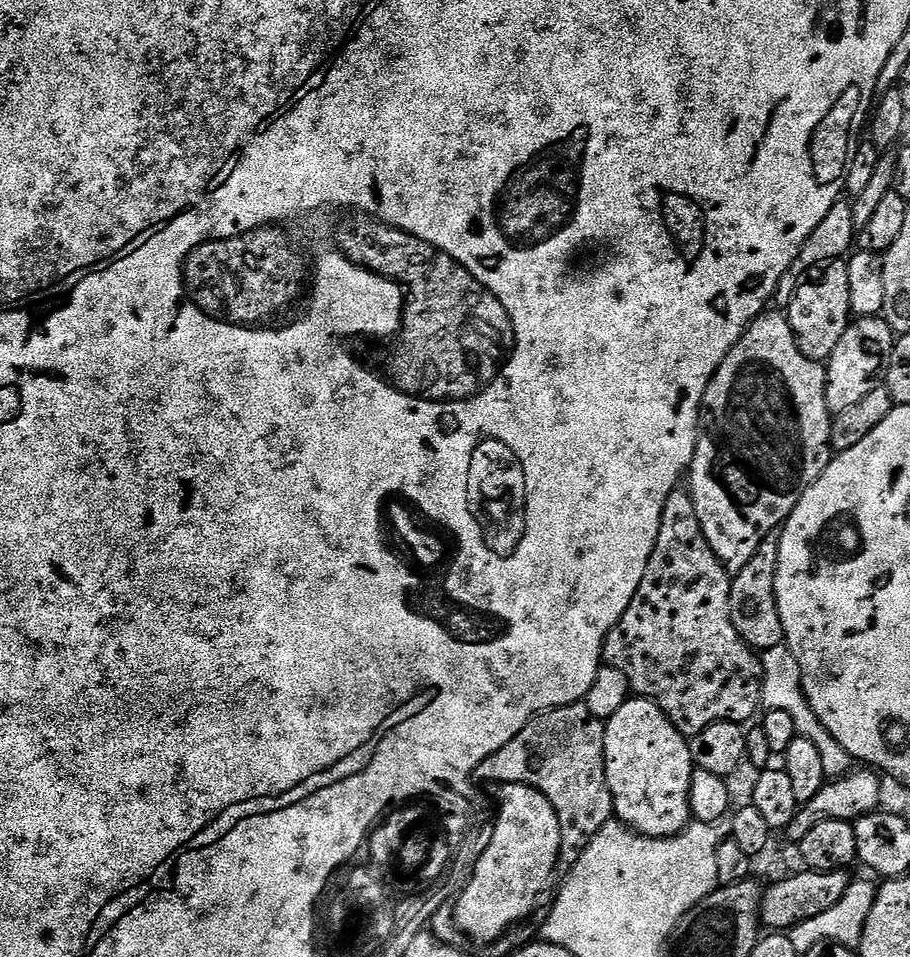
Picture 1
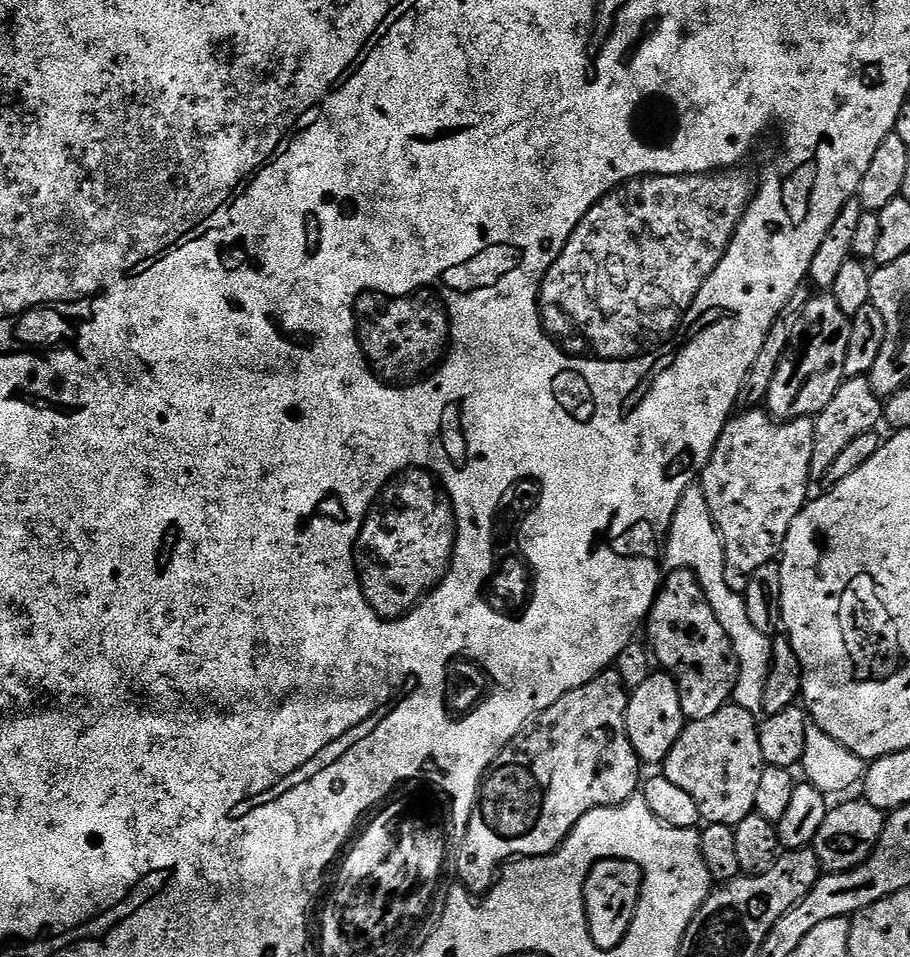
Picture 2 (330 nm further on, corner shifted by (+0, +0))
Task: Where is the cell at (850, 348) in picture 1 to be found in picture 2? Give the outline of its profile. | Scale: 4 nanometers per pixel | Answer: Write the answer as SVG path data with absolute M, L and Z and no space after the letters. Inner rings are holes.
M853 376L845 379L840 388L830 398L830 406L821 410L815 417L814 426L814 454L812 455L812 475L820 478L830 466L837 461L838 454L845 450L846 446L858 438L860 434L875 429L884 420L884 404L881 397L876 395L872 388L871 379L868 376Z

